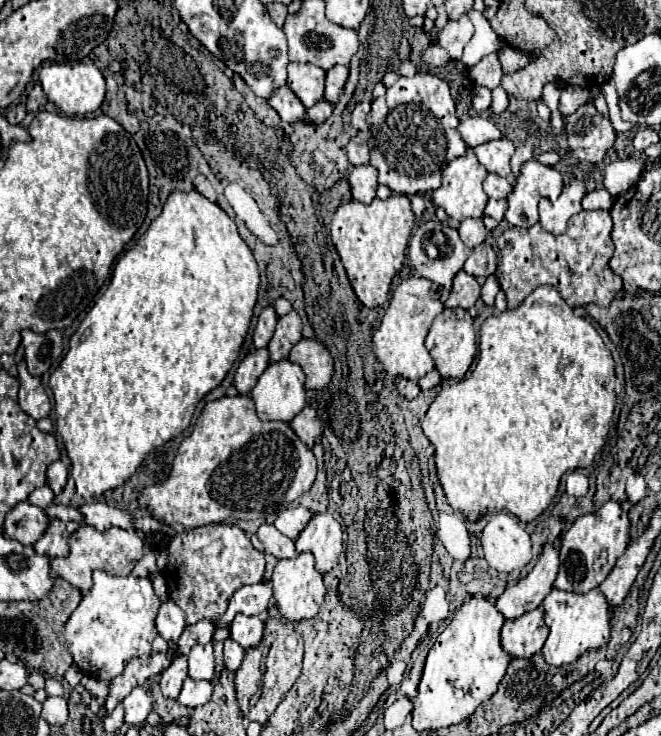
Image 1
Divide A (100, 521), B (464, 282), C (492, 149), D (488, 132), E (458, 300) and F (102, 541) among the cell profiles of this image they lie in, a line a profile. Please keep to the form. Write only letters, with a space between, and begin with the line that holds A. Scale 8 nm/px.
A
B E
C
D
F

